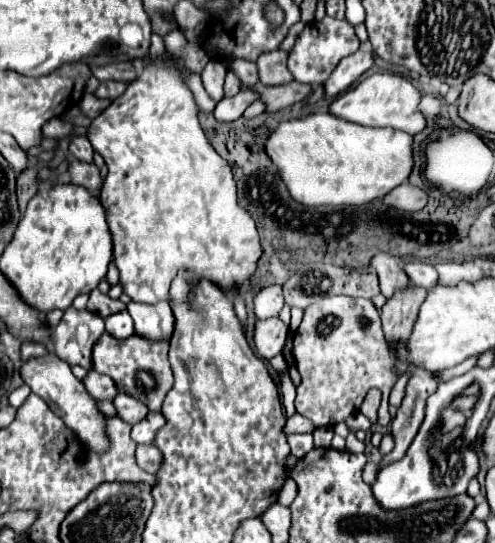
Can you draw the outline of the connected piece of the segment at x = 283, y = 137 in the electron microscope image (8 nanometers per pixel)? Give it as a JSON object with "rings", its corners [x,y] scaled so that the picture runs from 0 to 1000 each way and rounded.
{"rings":[[[663,206],[566,225],[533,269],[586,361],[610,379],[735,379],[780,361],[832,317],[832,250],[796,236],[739,236]]]}

